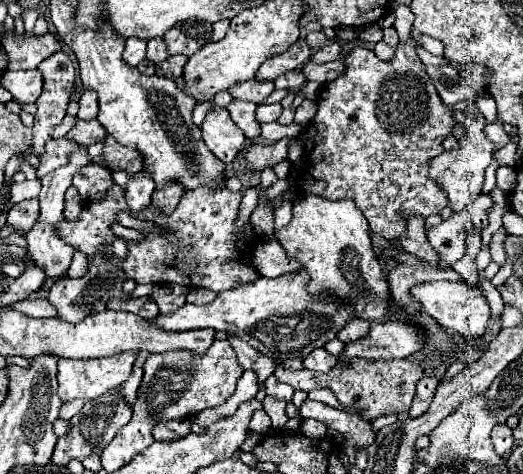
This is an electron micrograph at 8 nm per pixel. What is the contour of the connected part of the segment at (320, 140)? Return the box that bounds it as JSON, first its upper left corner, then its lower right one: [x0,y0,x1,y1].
[296,35,456,241]

